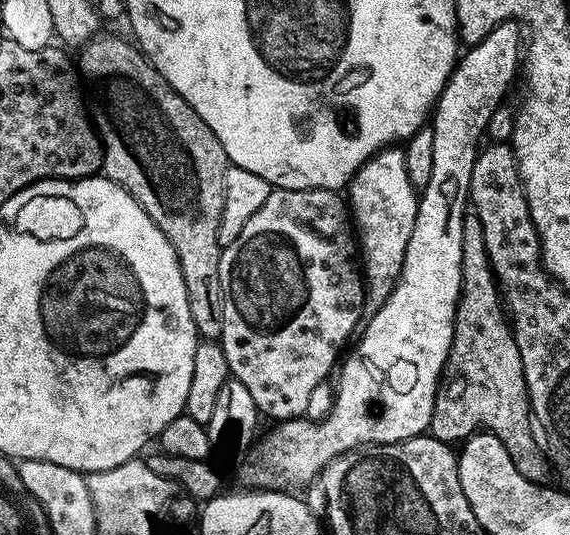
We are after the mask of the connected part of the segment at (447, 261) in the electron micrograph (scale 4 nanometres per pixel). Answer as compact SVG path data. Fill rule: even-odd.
M518 22L502 23L494 27L481 42L468 46L466 50L462 52L461 58L455 64L455 71L449 77L449 81L439 95L438 101L435 102L435 110L429 119L429 126L433 129L433 173L429 177L429 185L425 185L421 189L419 204L417 205L417 221L413 221L413 234L409 237L409 245L405 249L405 261L399 274L399 280L395 283L393 293L389 293L389 301L385 301L385 305L381 305L381 309L377 309L377 317L366 320L365 326L362 328L362 331L364 330L363 336L361 336L362 331L358 336L358 339L360 338L359 348L357 348L348 359L346 356L346 358L342 360L341 370L338 372L338 375L340 374L339 383L336 382L334 384L334 399L329 414L325 416L323 420L311 420L306 417L300 417L276 422L274 426L272 426L275 428L273 428L264 439L262 436L254 448L254 451L256 450L255 460L243 471L242 486L244 488L262 489L264 491L299 489L295 487L303 489L323 472L325 465L329 465L329 461L333 461L337 456L346 453L346 451L354 451L357 447L369 447L376 443L400 443L406 439L412 439L413 437L424 434L424 432L430 428L431 418L433 417L433 405L435 404L435 394L440 389L441 380L445 375L445 368L448 366L451 358L451 342L453 341L453 335L457 331L457 325L455 325L455 310L459 311L461 307L459 304L459 296L463 290L463 219L469 213L473 165L477 161L481 144L484 142L487 126L489 125L489 117L493 117L493 113L497 113L497 109L504 106L506 99L503 98L506 97L507 90L511 87L511 82L517 79L517 76L520 74L521 43L519 47L519 30L521 31L521 27Z

